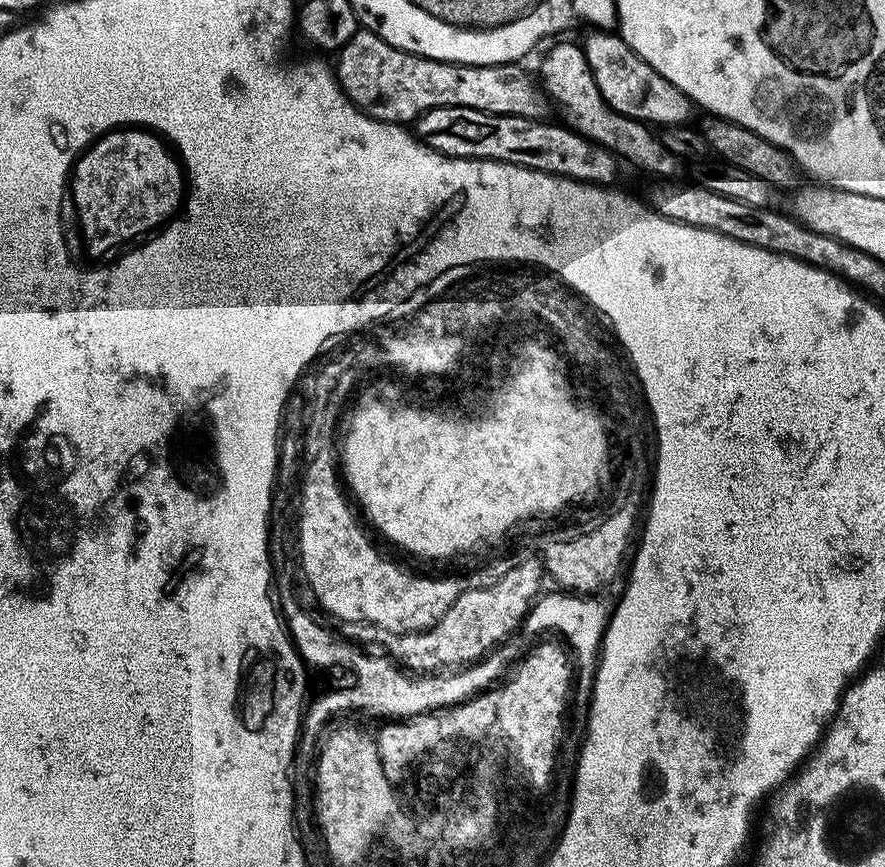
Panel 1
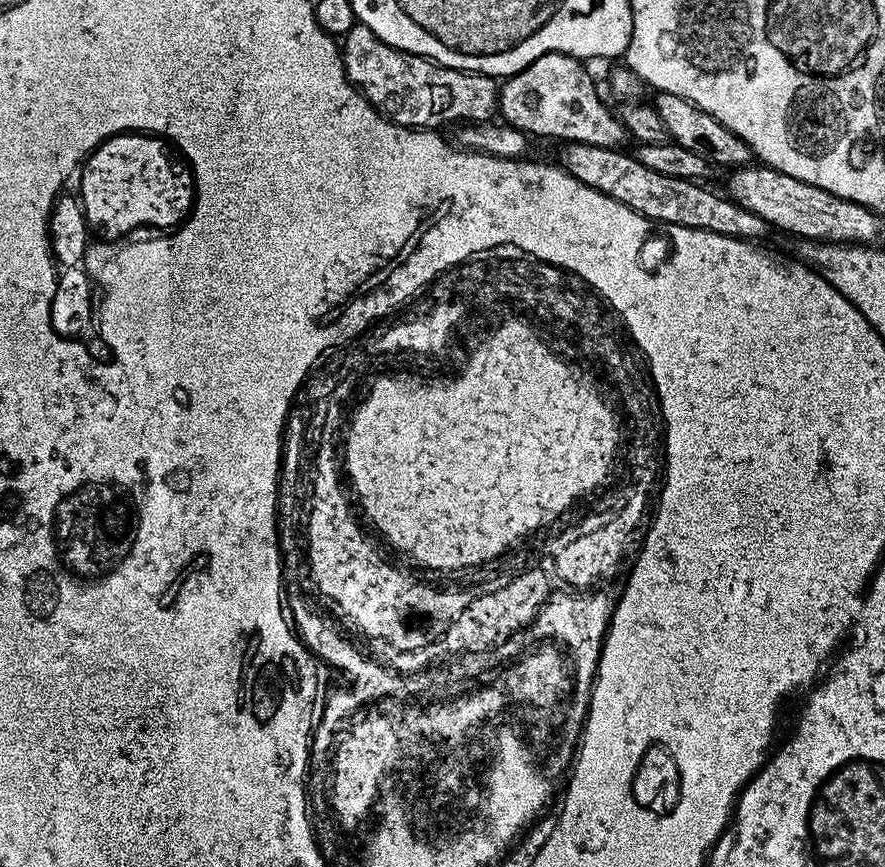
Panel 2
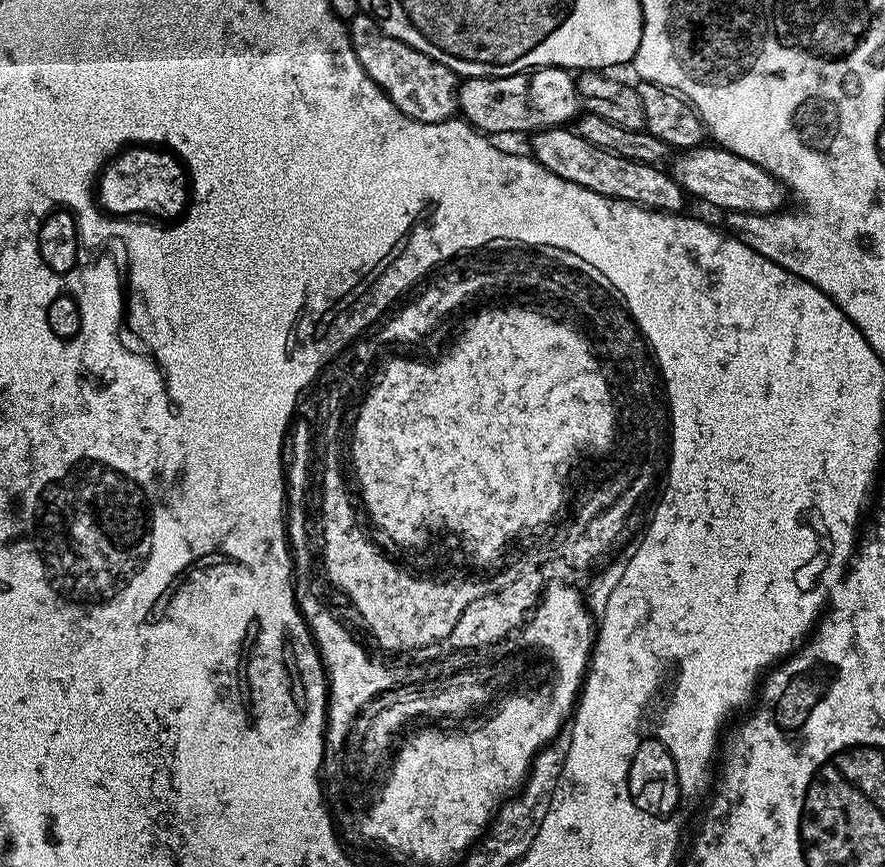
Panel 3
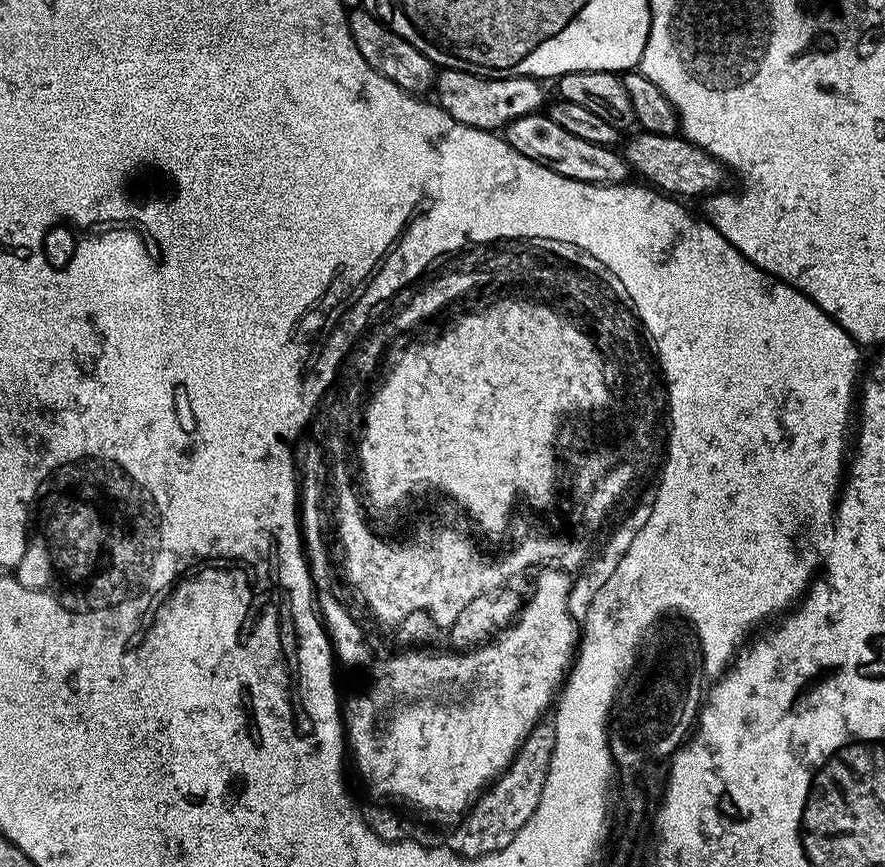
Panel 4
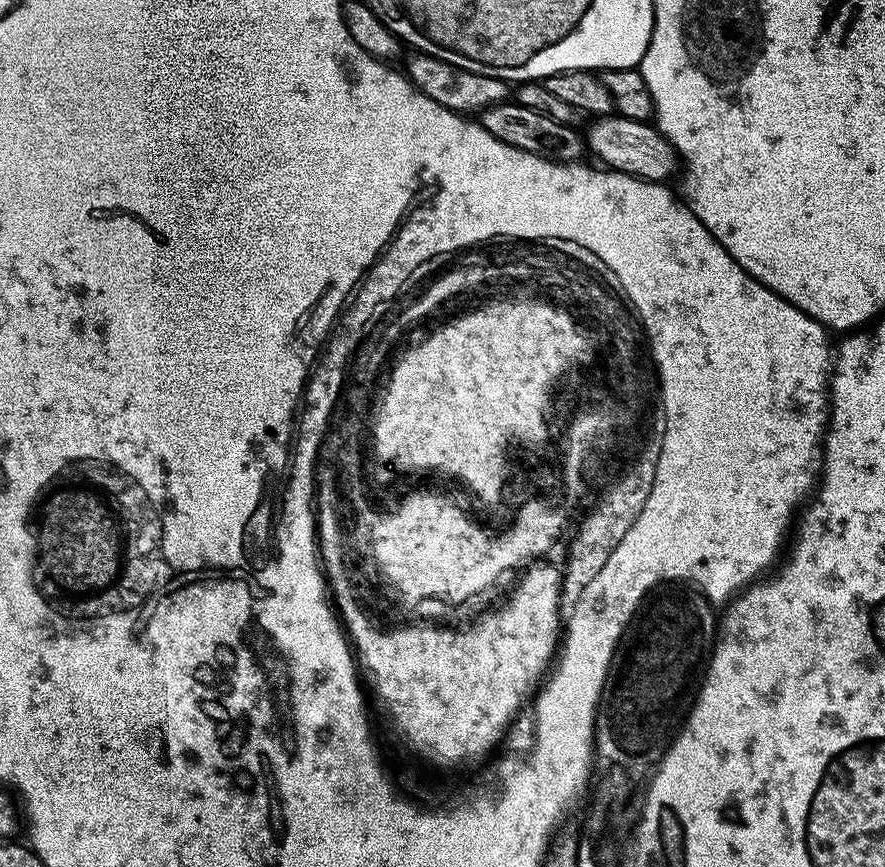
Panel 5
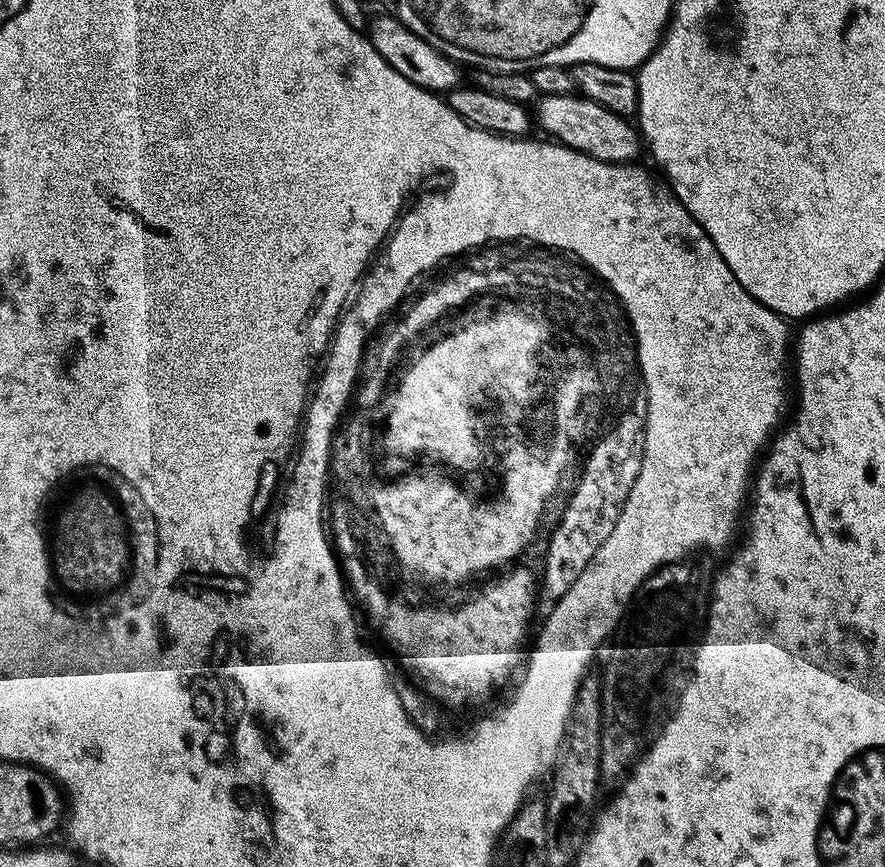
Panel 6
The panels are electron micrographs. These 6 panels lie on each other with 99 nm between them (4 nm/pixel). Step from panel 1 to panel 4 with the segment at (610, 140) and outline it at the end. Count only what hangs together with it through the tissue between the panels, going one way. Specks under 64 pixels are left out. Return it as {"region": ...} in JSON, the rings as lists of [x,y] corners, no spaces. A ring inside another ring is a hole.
{"region":[[[440,68],[436,74],[434,100],[458,122],[475,128],[503,129],[514,118],[529,116],[545,107],[544,88],[530,76],[479,76],[457,68]]]}

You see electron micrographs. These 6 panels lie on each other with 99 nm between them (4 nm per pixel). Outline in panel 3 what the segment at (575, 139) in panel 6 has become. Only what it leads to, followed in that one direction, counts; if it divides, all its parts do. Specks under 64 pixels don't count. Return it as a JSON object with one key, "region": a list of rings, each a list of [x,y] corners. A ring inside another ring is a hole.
{"region":[[[701,146],[680,150],[671,157],[670,171],[674,182],[678,182],[689,197],[697,196],[704,204],[713,204],[729,212],[753,212],[755,216],[766,216],[785,207],[786,189],[774,174],[750,158],[734,154],[719,146]]]}

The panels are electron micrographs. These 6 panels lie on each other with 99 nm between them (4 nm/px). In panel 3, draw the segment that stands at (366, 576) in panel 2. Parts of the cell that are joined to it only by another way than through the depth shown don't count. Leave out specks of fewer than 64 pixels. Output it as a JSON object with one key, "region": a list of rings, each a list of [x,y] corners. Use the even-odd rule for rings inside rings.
{"region":[[[336,450],[325,452],[328,453],[324,456],[324,572],[329,582],[348,595],[385,653],[404,654],[447,641],[458,618],[462,618],[462,610],[480,595],[479,588],[456,581],[444,586],[422,582],[404,576],[399,568],[376,556],[354,520],[351,495],[343,490],[346,476],[340,473],[340,456]]]}

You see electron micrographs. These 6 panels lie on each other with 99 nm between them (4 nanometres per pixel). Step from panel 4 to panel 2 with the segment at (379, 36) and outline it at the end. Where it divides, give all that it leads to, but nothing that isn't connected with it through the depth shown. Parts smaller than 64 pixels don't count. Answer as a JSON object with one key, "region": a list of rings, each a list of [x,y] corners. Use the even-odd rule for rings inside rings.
{"region":[[[356,23],[342,37],[344,69],[348,81],[373,104],[381,116],[402,124],[405,128],[417,130],[436,130],[439,124],[455,122],[488,122],[498,112],[498,84],[491,76],[481,76],[479,72],[459,72],[456,68],[447,68],[425,56],[416,56],[413,52],[403,52],[386,42],[382,42],[365,24]]]}

